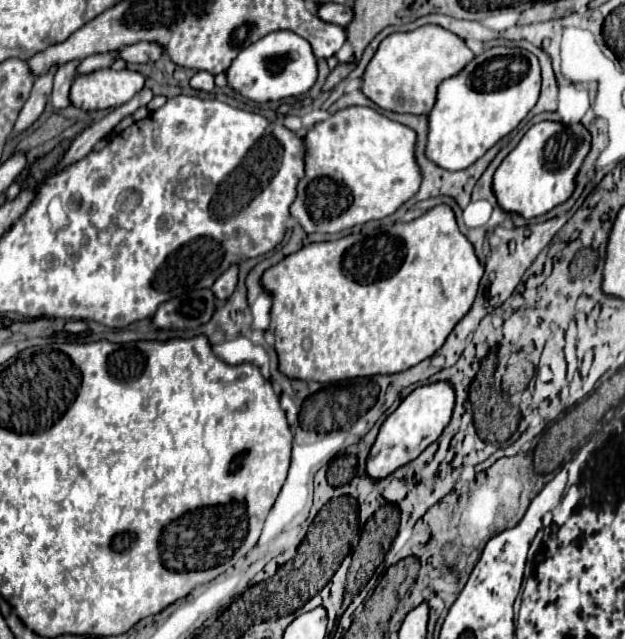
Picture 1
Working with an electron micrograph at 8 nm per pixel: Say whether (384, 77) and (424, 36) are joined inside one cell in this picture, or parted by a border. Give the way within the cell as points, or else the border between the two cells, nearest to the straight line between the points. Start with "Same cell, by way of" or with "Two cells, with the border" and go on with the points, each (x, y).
Same cell, by way of (395, 70)

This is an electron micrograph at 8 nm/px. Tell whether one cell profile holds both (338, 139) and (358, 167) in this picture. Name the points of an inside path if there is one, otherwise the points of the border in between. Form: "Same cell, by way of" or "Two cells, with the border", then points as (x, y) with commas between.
Same cell, by way of (352, 150)

